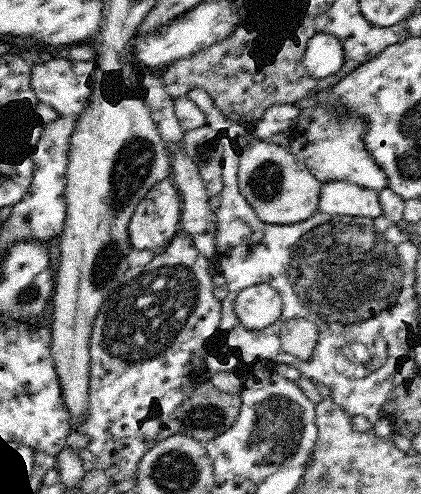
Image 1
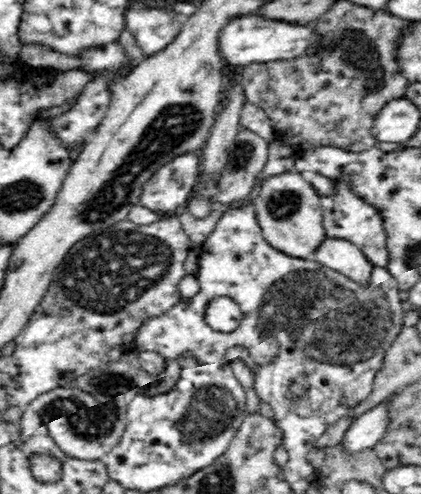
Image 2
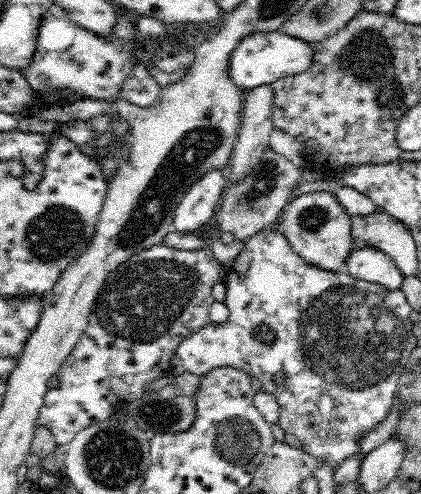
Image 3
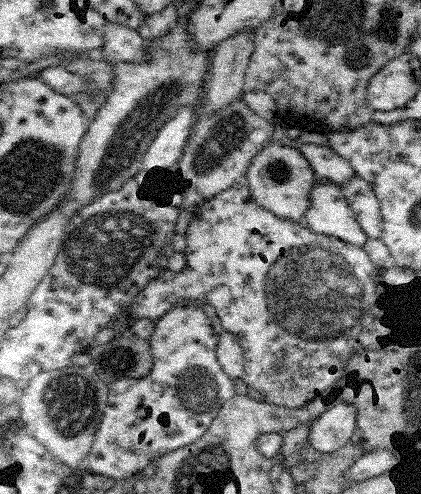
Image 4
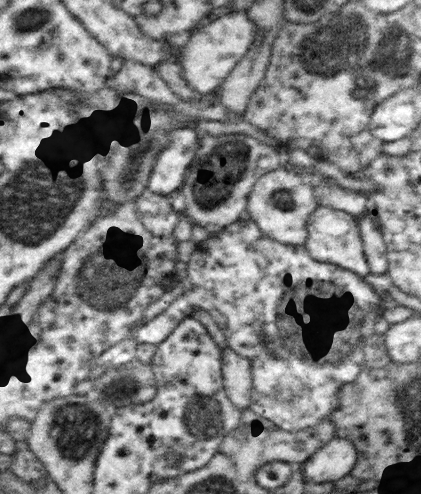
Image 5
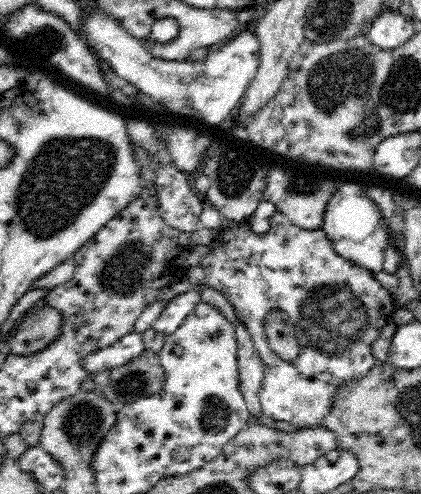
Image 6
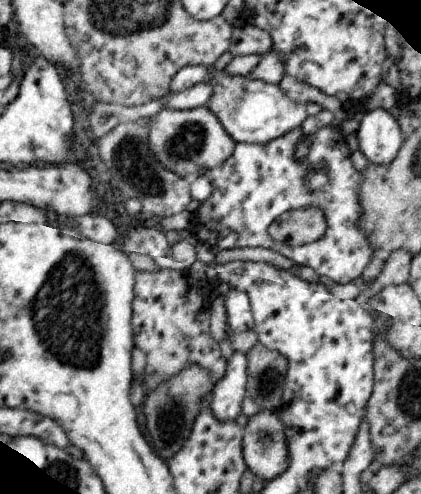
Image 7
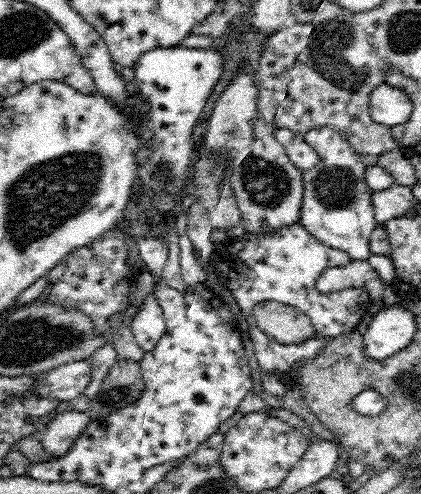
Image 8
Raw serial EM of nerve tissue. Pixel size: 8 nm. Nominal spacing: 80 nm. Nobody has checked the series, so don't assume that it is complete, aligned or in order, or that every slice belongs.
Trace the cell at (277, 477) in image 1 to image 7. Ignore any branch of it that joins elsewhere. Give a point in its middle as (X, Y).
(327, 335)

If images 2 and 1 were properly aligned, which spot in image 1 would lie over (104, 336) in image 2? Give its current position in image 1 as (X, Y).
(167, 378)

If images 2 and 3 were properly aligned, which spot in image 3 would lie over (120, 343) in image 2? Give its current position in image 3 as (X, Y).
(161, 372)

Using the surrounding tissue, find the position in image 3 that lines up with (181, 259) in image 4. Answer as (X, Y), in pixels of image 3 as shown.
(216, 307)

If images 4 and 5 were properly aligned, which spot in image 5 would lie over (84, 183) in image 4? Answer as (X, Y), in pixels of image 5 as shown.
(90, 213)

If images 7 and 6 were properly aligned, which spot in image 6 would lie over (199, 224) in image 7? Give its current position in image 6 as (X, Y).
(231, 245)

